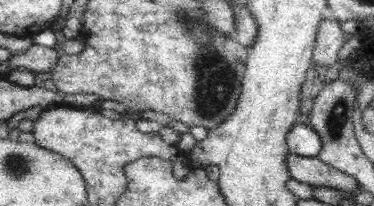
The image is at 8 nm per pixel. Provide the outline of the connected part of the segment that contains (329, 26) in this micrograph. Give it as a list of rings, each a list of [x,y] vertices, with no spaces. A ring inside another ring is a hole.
[[[322,20],[318,26],[312,54],[313,64],[333,67],[338,61],[340,48],[345,44],[345,41],[345,32],[337,21]]]

